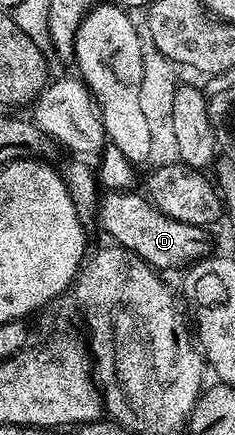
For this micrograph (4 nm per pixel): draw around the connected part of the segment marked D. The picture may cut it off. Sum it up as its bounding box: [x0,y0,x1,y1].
[97,191,211,271]

